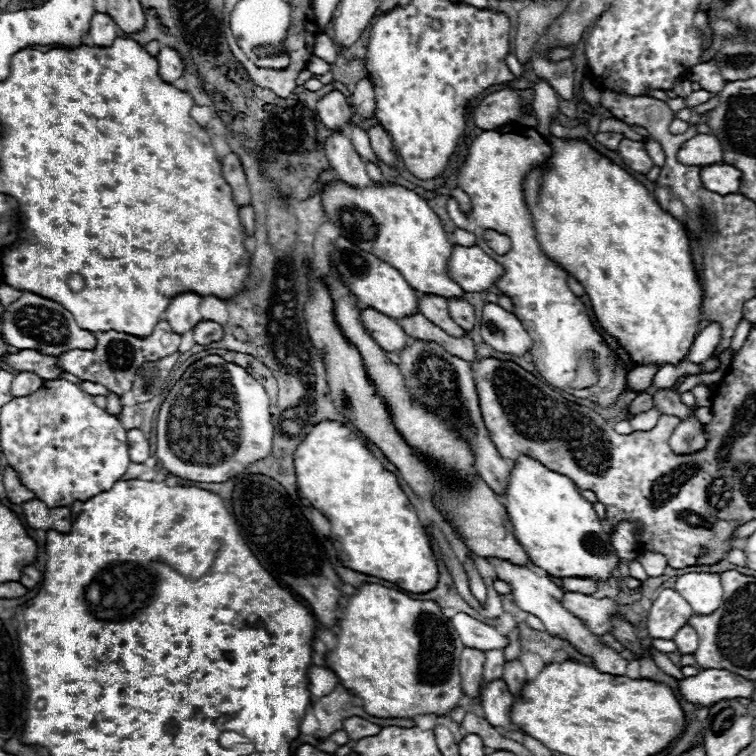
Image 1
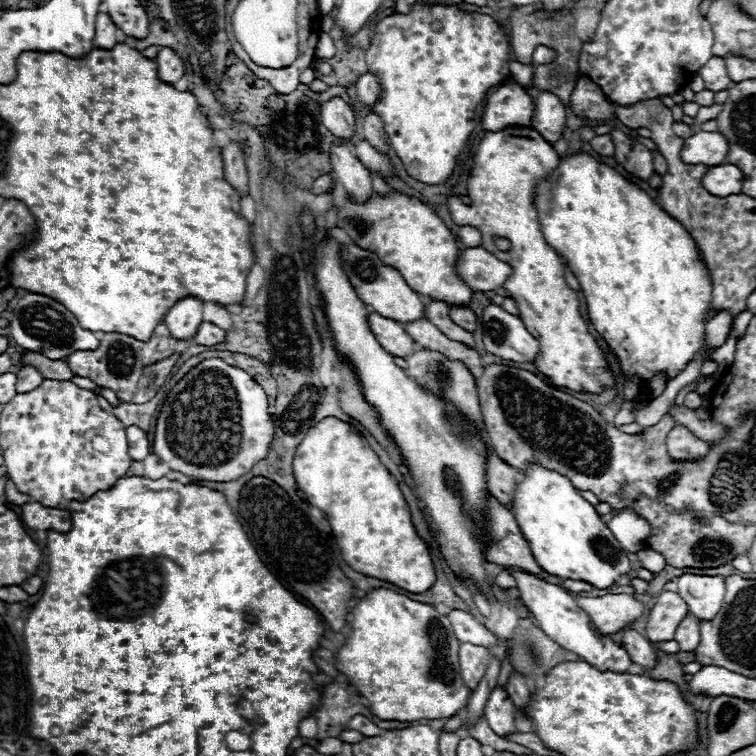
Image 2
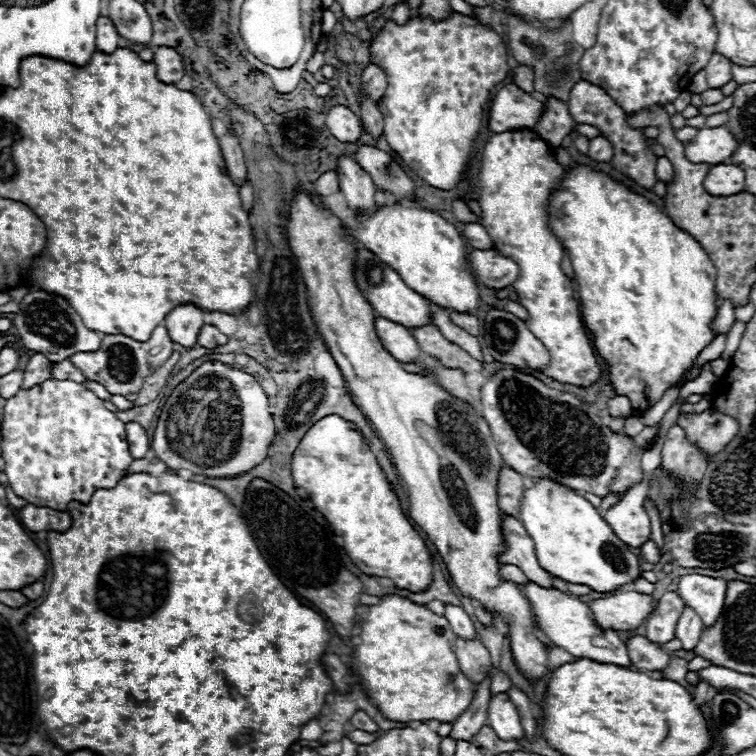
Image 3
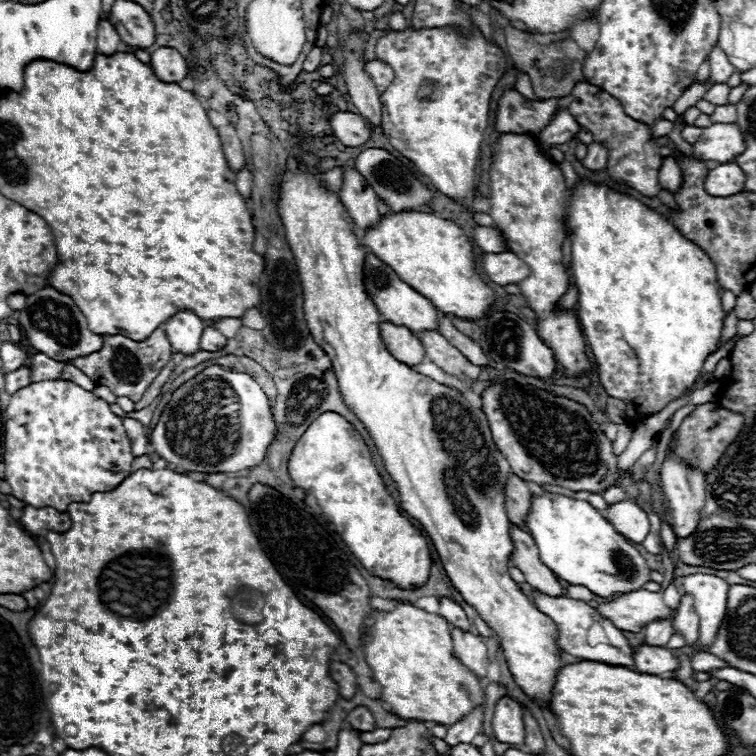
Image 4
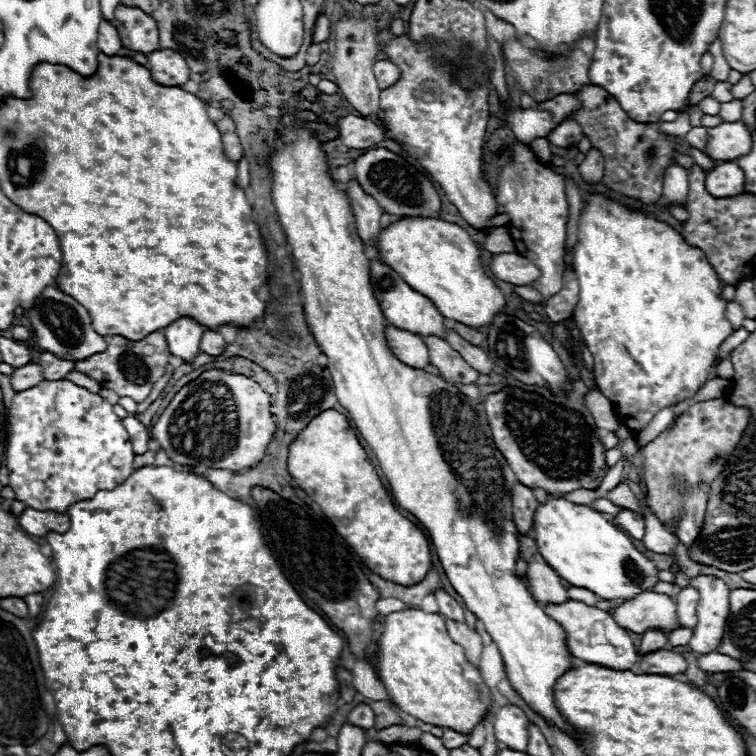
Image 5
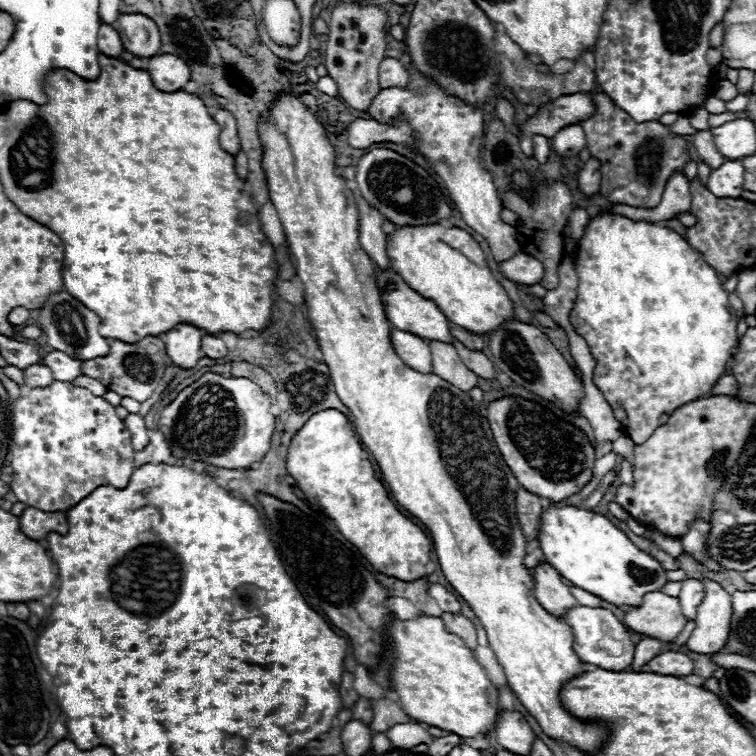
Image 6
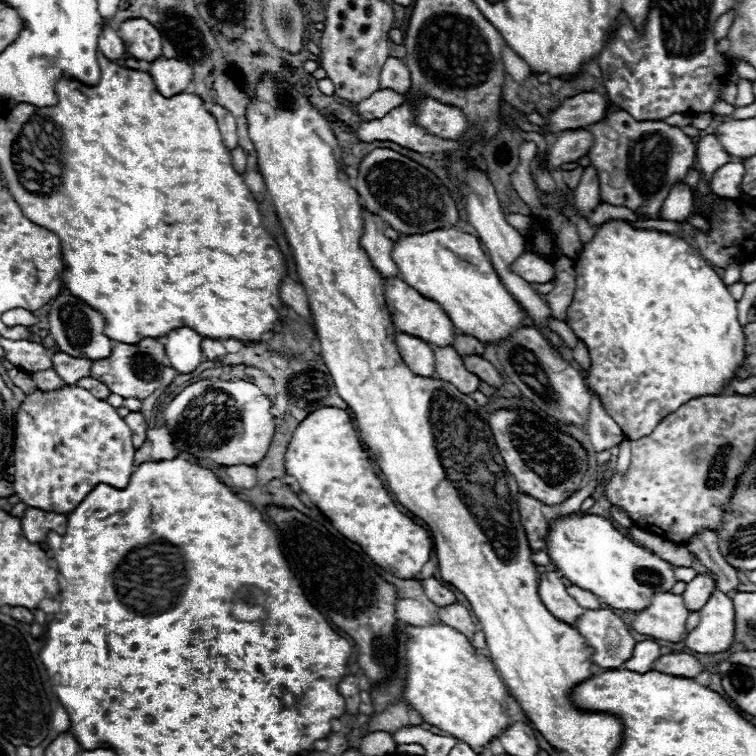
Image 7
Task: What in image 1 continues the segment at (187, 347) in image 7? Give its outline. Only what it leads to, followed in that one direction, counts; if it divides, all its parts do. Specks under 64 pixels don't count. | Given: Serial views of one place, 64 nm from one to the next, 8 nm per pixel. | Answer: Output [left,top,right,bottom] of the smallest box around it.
[164,292,202,336]

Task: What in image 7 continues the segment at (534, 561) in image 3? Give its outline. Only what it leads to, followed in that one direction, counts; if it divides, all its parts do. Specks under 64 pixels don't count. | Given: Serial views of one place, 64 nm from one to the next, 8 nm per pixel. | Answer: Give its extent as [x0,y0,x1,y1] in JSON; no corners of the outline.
[538,570,584,626]

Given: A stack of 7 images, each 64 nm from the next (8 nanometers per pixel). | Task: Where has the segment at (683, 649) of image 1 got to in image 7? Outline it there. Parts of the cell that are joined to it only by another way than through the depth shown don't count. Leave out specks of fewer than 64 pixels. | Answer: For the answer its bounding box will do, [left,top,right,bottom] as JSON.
[682,572,716,612]

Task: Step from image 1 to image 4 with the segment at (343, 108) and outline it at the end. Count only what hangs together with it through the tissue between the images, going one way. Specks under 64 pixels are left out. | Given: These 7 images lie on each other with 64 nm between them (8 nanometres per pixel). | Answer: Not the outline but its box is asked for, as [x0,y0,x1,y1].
[332,112,372,148]

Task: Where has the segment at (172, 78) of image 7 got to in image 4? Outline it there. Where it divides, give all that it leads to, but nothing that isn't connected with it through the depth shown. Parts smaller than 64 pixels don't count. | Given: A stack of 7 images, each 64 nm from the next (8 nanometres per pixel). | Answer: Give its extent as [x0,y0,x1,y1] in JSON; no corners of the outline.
[150,48,188,84]

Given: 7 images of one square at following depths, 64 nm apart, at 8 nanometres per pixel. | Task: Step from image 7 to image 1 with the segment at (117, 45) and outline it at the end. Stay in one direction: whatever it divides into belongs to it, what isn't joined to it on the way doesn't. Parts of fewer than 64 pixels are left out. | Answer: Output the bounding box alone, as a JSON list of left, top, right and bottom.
[90,12,118,46]

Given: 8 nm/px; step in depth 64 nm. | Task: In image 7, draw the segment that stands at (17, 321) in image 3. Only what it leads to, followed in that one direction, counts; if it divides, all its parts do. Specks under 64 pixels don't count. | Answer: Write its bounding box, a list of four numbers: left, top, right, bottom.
[48,294,114,360]

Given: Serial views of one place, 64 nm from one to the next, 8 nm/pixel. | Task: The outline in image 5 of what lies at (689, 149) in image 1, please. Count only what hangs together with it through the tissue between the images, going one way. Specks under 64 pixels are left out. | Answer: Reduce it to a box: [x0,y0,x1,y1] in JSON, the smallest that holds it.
[706,122,752,160]

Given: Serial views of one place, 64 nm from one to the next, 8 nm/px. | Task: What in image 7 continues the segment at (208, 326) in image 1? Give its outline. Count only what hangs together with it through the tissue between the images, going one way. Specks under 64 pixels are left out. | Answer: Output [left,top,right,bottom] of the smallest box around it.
[202,338,226,360]

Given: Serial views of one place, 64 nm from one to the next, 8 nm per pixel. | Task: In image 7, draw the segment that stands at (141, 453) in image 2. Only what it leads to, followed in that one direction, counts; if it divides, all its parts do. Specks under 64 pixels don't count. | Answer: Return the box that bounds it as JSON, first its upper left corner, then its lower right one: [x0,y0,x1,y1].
[124,412,148,448]

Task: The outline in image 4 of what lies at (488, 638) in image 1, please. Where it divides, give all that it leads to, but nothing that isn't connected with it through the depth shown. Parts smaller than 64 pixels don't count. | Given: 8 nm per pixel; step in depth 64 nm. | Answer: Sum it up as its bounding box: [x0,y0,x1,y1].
[440,598,470,630]

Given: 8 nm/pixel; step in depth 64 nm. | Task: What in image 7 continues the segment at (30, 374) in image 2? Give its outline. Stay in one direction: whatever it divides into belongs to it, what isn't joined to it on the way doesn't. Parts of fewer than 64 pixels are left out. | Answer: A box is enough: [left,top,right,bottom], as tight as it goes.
[52,352,92,384]

